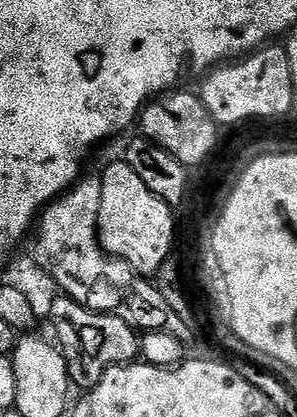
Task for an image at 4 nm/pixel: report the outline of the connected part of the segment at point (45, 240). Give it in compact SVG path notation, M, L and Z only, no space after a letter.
M88 172L69 191L63 193L50 205L47 205L36 222L34 234L36 240L32 259L37 267L50 275L55 285L66 296L78 303L83 303L91 311L111 313L121 307L126 296L124 290L136 279L136 273L126 262L107 256L102 249L98 240L98 220L102 197L103 180L101 173L89 174Z

